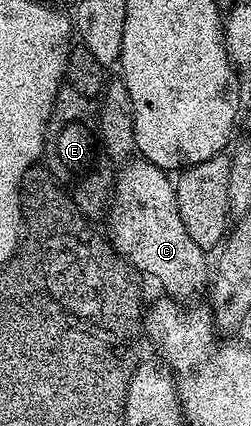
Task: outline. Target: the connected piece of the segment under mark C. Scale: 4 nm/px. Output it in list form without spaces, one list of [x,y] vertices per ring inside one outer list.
[[[141,164],[126,169],[107,222],[107,240],[116,253],[138,273],[146,278],[154,277],[165,288],[162,290],[166,296],[193,303],[201,292],[206,292],[211,281],[211,265],[205,262],[206,250],[193,242],[191,235],[187,235],[187,227],[183,227],[183,219],[179,219],[175,181],[166,170]]]

